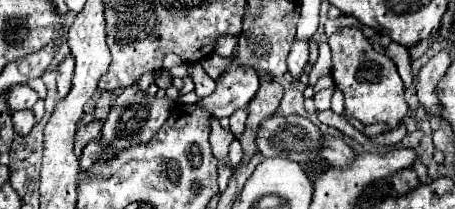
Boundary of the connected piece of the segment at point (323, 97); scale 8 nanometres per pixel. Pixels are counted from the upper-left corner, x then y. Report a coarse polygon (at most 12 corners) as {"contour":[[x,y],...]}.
{"contour":[[333,87],[317,91],[313,101],[317,111],[329,109]]}

